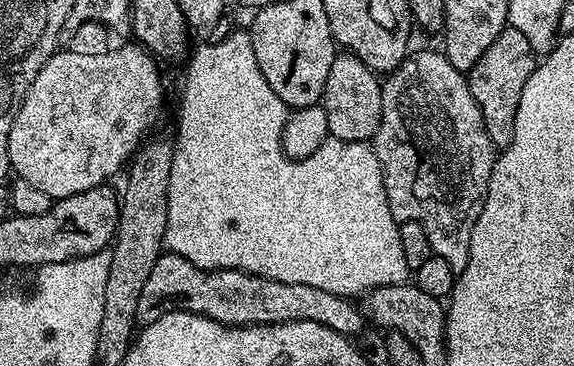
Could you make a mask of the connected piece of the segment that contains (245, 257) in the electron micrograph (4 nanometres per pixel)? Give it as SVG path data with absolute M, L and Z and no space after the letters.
M233 30L229 32L225 38L216 42L203 42L199 44L199 48L191 52L189 58L189 65L186 69L186 90L182 93L182 110L178 113L178 137L174 141L174 158L172 159L172 175L168 183L168 223L166 224L165 248L169 252L180 255L184 259L188 259L200 269L239 269L245 273L252 275L260 275L268 279L276 279L280 283L304 283L304 287L320 287L320 291L332 291L333 293L340 293L344 297L351 299L357 298L359 295L365 295L372 289L379 289L380 287L388 287L389 285L405 285L408 278L411 276L412 270L408 267L408 263L404 263L404 251L400 247L400 231L398 230L399 222L392 215L392 211L388 207L388 195L384 187L384 175L382 168L378 162L378 156L374 154L373 148L365 141L336 141L327 139L321 147L314 154L308 155L302 160L290 160L286 157L282 150L281 135L285 129L285 123L288 116L288 107L282 102L280 97L276 95L276 91L272 91L272 87L268 87L268 79L264 79L264 75L260 71L258 62L256 62L255 52L252 51L252 43L250 34L247 30L242 31Z

